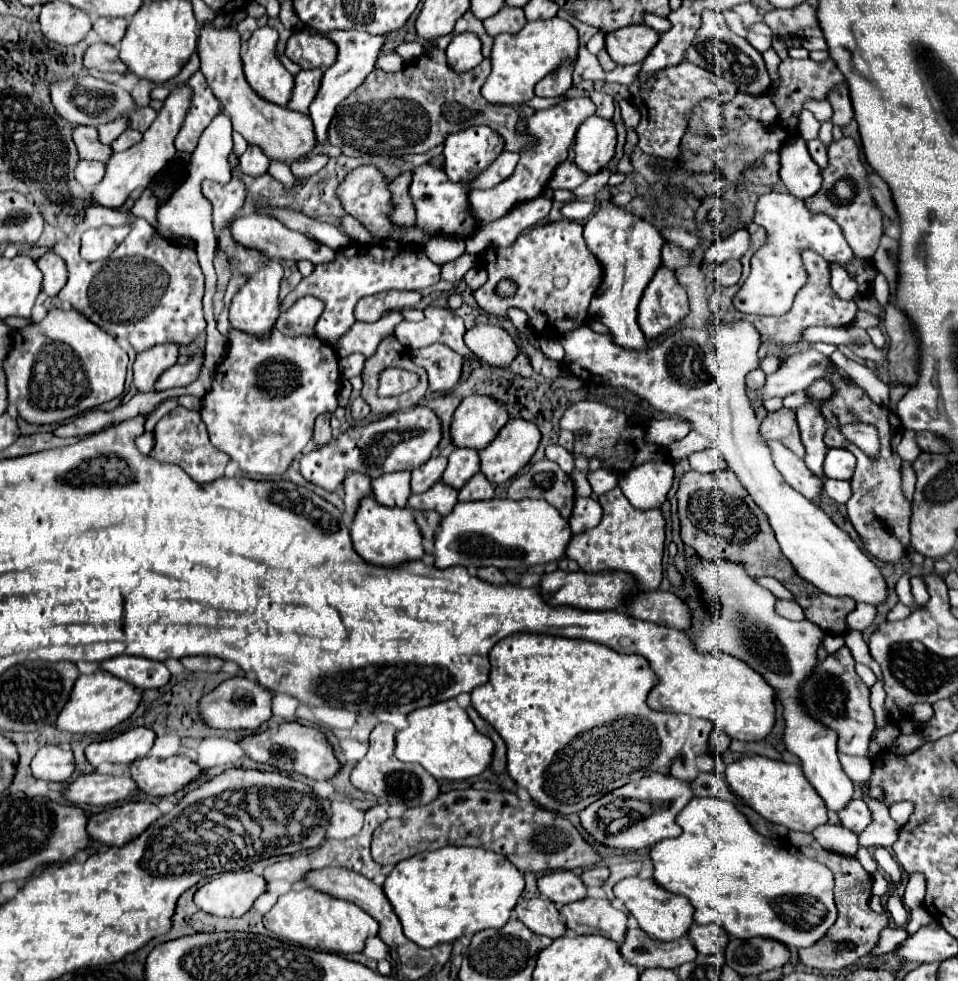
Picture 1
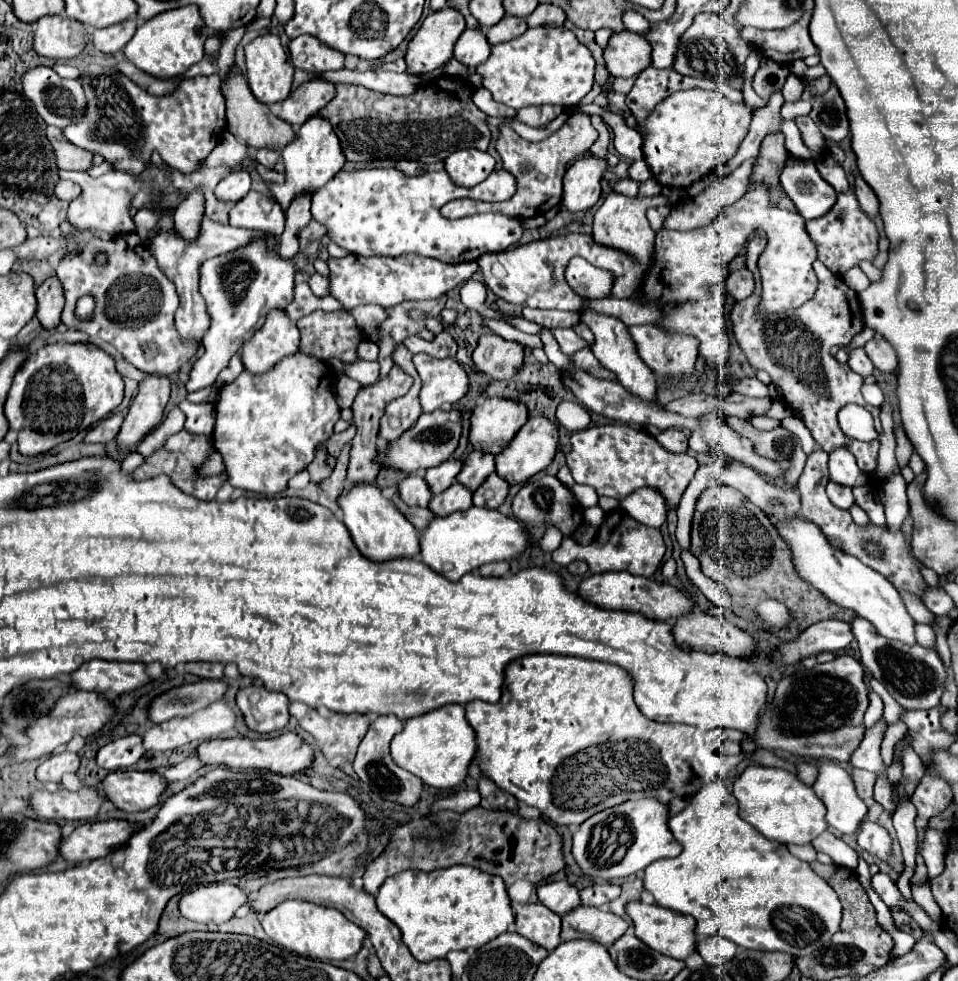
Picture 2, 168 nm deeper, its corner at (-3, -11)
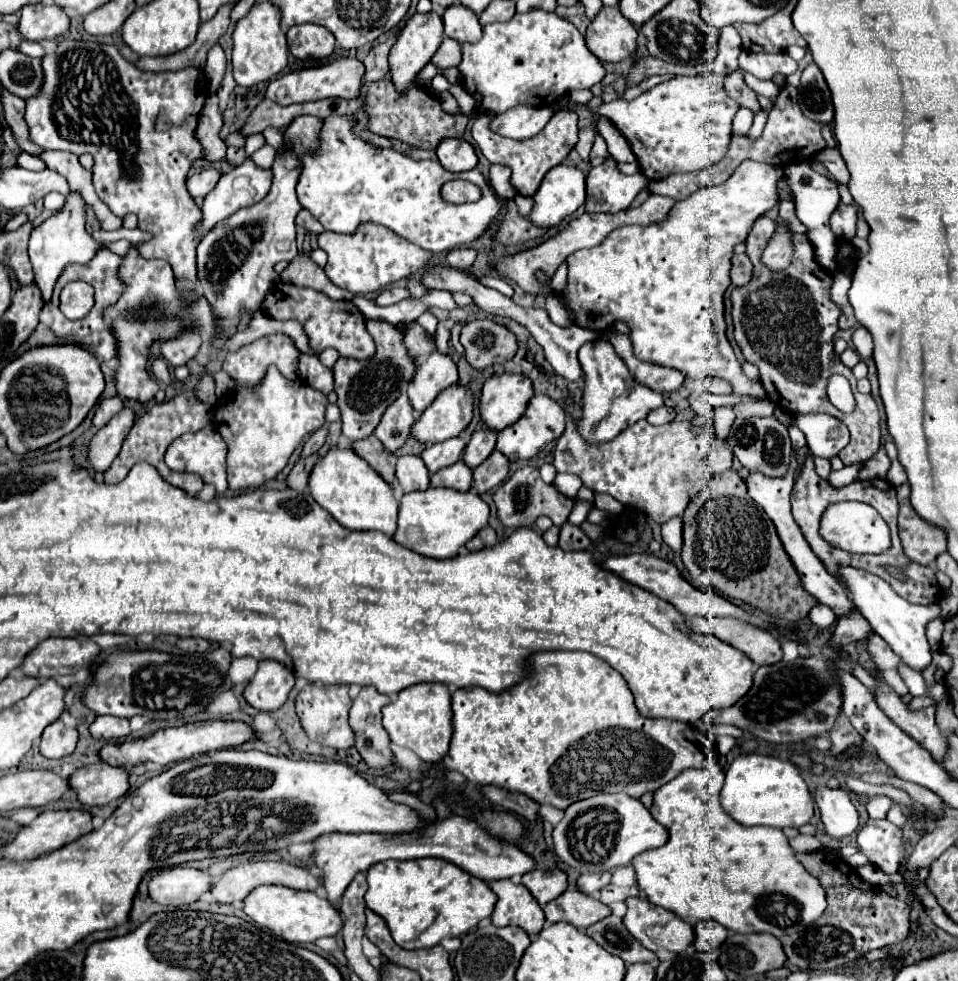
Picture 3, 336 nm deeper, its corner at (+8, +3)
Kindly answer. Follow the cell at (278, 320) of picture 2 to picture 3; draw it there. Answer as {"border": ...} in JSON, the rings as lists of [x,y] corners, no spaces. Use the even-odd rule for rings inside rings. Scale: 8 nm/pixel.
{"border":[[[278,333],[278,335],[262,337],[262,339],[246,345],[246,347],[240,347],[236,353],[228,353],[228,355],[224,357],[224,361],[222,361],[222,369],[224,369],[238,385],[242,385],[242,387],[246,387],[246,389],[254,389],[254,387],[264,379],[264,375],[266,375],[266,371],[268,371],[270,365],[278,367],[278,371],[280,371],[286,379],[290,379],[290,381],[300,381],[300,377],[298,377],[298,355],[300,355],[300,351],[294,347],[294,341],[292,341],[290,337]]]}

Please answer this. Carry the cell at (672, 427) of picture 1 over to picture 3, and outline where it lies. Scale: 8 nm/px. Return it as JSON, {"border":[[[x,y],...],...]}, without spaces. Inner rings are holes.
{"border":[[[660,405],[660,409],[654,409],[652,413],[648,413],[646,421],[650,425],[664,425],[664,423],[674,421],[674,417],[676,417],[676,411],[674,409],[670,409],[668,405]]]}

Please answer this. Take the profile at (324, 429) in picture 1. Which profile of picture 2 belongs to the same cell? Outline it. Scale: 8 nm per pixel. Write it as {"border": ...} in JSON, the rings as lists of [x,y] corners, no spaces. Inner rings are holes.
{"border":[[[321,443],[319,451],[315,451],[313,463],[307,467],[307,471],[311,475],[311,481],[313,483],[323,481],[325,477],[331,475],[333,467],[335,467],[335,459],[331,459],[331,455],[327,455],[327,443]]]}

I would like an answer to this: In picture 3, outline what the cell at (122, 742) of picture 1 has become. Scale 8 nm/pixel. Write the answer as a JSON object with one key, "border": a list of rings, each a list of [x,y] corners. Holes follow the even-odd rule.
{"border":[[[100,715],[90,725],[90,733],[96,739],[120,739],[130,733],[128,719],[120,719],[114,715]]]}

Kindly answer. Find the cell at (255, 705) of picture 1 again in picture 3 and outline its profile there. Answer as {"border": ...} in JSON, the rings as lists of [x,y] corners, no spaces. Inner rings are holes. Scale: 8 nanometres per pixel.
{"border":[[[260,661],[254,679],[244,689],[246,701],[260,711],[280,709],[292,691],[296,675],[280,661]]]}

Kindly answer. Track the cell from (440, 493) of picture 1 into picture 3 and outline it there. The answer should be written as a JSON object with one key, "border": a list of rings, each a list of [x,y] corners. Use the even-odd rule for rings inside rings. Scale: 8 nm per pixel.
{"border":[[[458,461],[446,469],[440,469],[432,475],[432,487],[452,487],[456,491],[470,491],[472,469],[464,461]]]}

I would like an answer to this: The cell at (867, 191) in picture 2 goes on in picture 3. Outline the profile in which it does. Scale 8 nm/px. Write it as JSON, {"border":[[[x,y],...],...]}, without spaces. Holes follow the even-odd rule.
{"border":[[[826,147],[824,151],[820,151],[820,153],[814,157],[814,161],[820,163],[820,165],[824,165],[824,167],[828,169],[828,173],[832,173],[832,179],[834,179],[834,181],[838,181],[838,183],[842,183],[842,185],[848,183],[850,173],[848,173],[846,163],[844,163],[844,159],[842,159],[842,155],[840,155],[838,149]]]}

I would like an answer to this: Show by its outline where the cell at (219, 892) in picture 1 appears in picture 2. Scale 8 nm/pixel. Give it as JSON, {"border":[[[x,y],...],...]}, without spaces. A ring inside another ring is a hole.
{"border":[[[207,883],[179,901],[181,915],[197,923],[227,923],[235,911],[251,903],[247,893],[231,883]]]}

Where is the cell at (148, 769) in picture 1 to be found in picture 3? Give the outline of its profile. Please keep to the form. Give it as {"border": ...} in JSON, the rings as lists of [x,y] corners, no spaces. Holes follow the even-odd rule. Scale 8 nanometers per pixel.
{"border":[[[94,763],[74,771],[68,779],[70,789],[82,805],[108,805],[128,791],[128,771],[108,763]]]}

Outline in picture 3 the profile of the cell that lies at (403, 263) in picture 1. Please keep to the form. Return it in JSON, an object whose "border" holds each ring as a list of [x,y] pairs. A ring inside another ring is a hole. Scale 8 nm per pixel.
{"border":[[[364,223],[356,233],[350,235],[324,231],[318,235],[318,245],[328,253],[328,265],[324,269],[328,279],[354,295],[376,293],[394,281],[406,279],[408,275],[424,269],[432,257],[432,253],[404,241],[390,229],[376,223]]]}

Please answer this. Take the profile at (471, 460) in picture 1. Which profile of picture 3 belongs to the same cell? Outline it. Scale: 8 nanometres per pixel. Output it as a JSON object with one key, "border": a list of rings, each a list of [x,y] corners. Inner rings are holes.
{"border":[[[480,429],[472,435],[470,443],[466,445],[466,451],[464,451],[464,461],[468,465],[478,467],[482,461],[488,459],[488,455],[494,451],[496,447],[496,433],[494,431],[488,431],[488,429]]]}

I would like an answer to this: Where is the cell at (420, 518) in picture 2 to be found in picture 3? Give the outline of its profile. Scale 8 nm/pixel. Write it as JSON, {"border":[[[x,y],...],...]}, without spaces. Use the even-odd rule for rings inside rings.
{"border":[[[374,435],[372,437],[366,437],[364,441],[356,441],[356,445],[352,445],[352,449],[362,459],[366,459],[388,483],[394,485],[396,477],[394,477],[394,469],[388,463],[388,451],[384,449],[384,445]]]}

